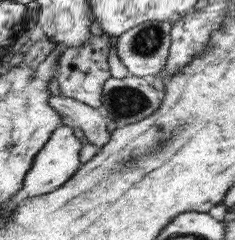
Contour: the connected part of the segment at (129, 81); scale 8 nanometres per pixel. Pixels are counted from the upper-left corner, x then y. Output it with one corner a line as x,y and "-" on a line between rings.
131,75
106,79
100,94
100,105
117,128
150,116
160,106
163,96
151,86
149,78

